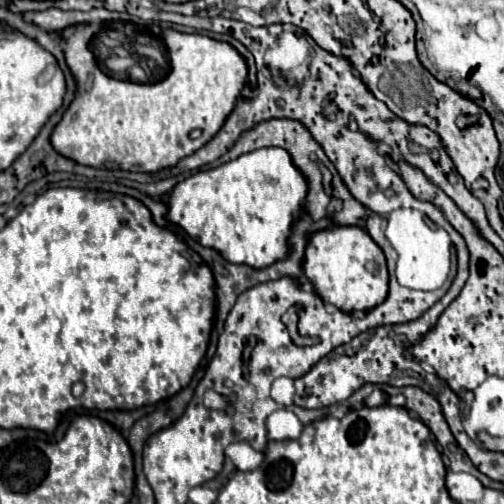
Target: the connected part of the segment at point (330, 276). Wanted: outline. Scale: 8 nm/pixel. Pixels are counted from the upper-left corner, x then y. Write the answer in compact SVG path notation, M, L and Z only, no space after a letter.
M343 225L333 229L321 229L307 235L303 277L313 285L315 293L337 309L367 311L385 301L389 287L389 273L385 265L385 255L379 245L369 237L369 233L357 225Z

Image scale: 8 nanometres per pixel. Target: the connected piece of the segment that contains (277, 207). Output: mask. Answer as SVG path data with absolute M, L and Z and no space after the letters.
M265 147L245 153L215 169L197 171L185 181L177 183L169 193L165 219L185 229L201 245L217 249L227 261L263 269L275 263L277 259L287 257L289 229L295 217L299 215L299 211L303 209L305 193L307 193L307 183L303 175L297 171L297 167L291 163L289 153L279 147Z

